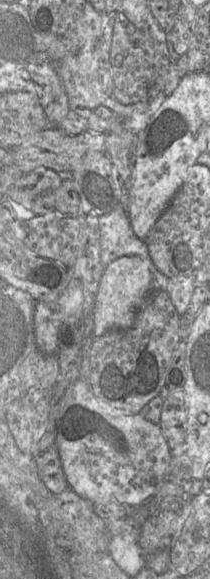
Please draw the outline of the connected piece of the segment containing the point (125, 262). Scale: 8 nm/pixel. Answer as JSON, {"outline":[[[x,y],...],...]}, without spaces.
{"outline":[[[123,256],[109,263],[103,270],[92,308],[94,337],[129,328],[138,310],[157,289],[151,272],[141,258]]]}

